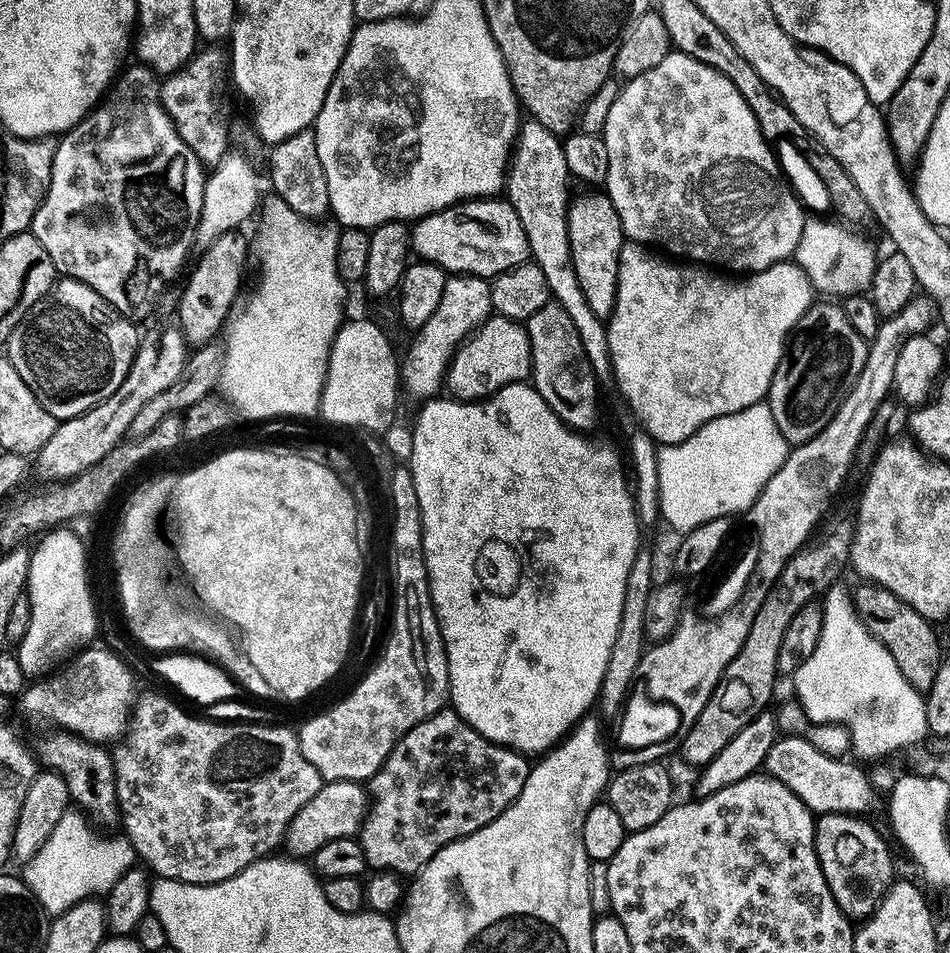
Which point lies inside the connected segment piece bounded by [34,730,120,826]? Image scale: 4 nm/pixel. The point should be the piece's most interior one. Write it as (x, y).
(87, 769)

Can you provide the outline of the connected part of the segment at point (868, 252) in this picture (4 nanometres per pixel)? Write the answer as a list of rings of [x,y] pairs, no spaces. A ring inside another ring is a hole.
[[[807,219],[794,253],[794,262],[807,274],[817,293],[838,296],[863,293],[869,289],[877,266],[877,257],[874,256],[871,244],[854,233],[857,231],[843,223],[834,222]]]

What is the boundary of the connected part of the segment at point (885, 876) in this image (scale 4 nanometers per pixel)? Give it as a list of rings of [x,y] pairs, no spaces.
[[[825,812],[816,820],[816,853],[826,886],[830,886],[830,894],[845,916],[856,922],[872,915],[894,883],[892,852],[879,830],[864,820],[847,812]]]

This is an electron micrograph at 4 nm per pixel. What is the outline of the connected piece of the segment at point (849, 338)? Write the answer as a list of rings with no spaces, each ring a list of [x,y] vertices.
[[[814,302],[798,318],[798,322],[788,334],[784,352],[780,355],[780,361],[772,375],[766,397],[766,402],[770,406],[770,414],[774,414],[774,422],[782,438],[786,438],[789,445],[805,444],[807,440],[814,438],[824,429],[830,409],[843,397],[846,389],[856,381],[856,376],[862,370],[866,362],[868,346],[869,341],[861,338],[858,330],[850,326],[844,309],[839,303]]]

